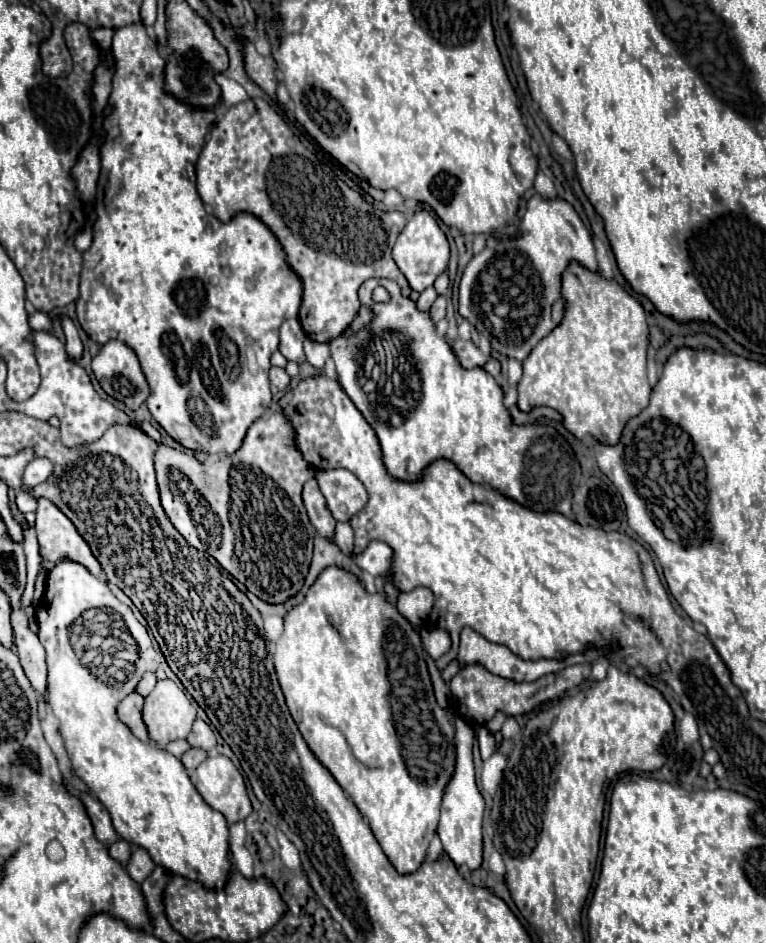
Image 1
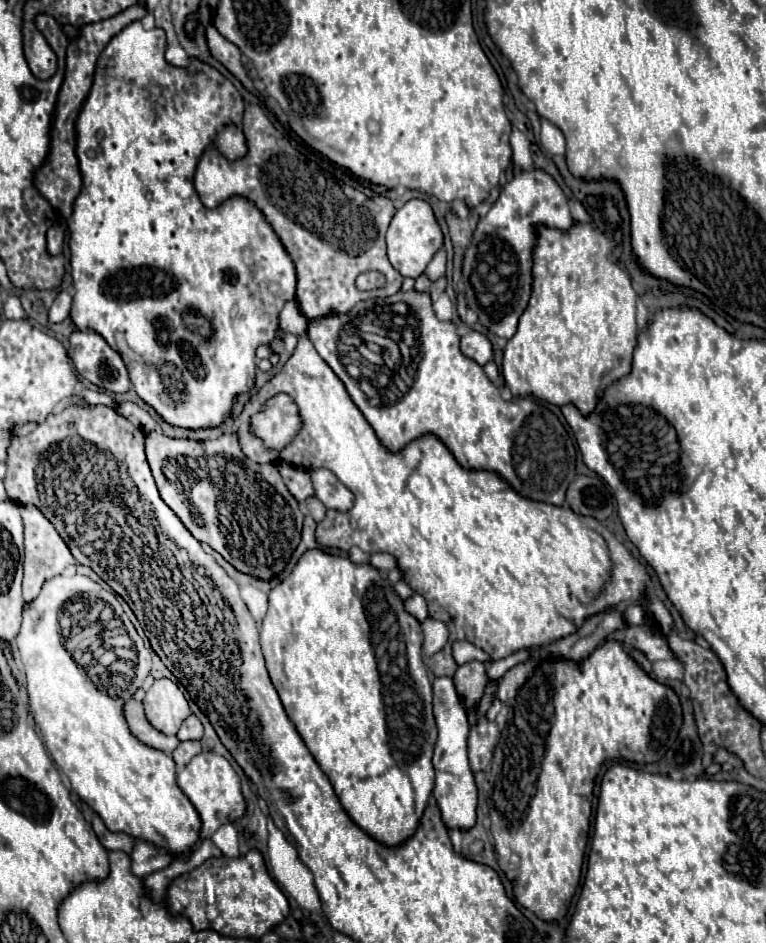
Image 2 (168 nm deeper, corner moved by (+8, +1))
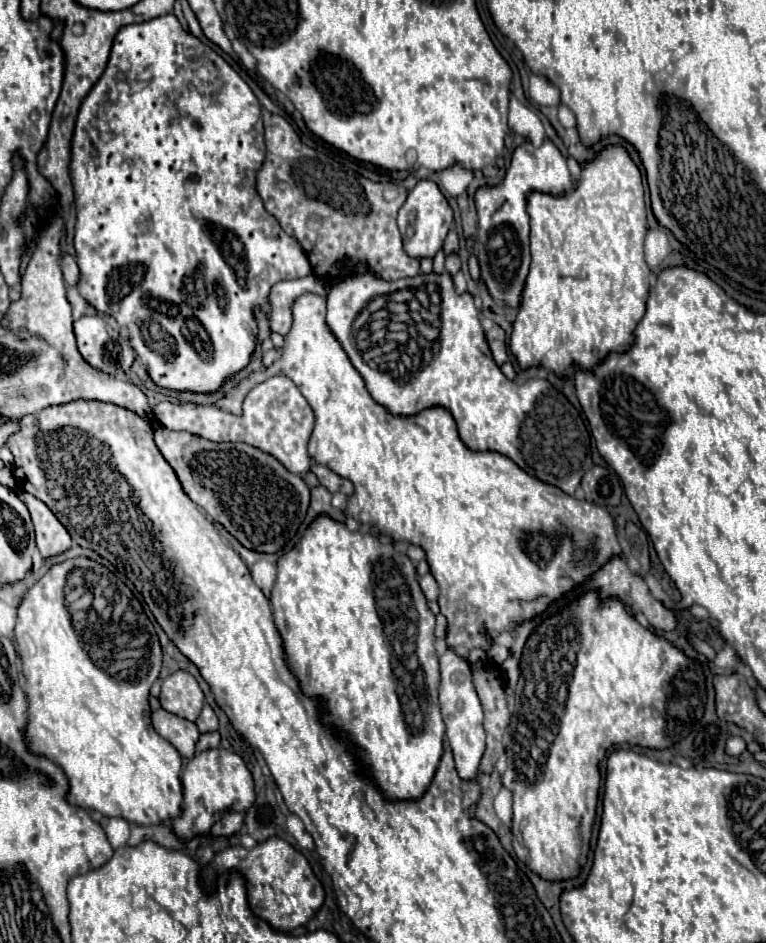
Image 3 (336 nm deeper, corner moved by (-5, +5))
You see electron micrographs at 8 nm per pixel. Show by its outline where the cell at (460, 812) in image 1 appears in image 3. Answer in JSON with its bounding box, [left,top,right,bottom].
[440,649,484,781]

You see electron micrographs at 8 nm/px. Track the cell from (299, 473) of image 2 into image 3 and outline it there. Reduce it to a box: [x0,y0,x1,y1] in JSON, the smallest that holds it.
[152,375,314,475]

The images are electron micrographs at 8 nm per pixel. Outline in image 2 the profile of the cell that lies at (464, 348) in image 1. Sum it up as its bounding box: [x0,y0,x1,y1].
[461,331,493,367]

